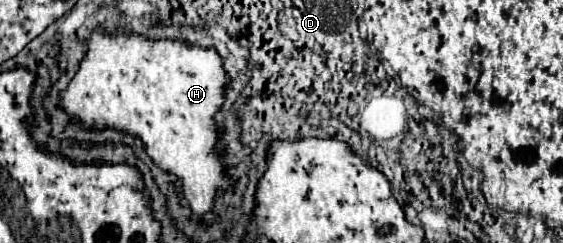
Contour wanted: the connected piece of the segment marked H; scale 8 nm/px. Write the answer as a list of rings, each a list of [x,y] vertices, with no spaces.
[[[118,31],[114,37],[92,33],[88,43],[88,55],[84,57],[80,71],[62,93],[62,105],[68,113],[78,117],[88,127],[116,127],[142,137],[148,155],[166,171],[178,175],[178,185],[184,191],[184,205],[190,205],[194,217],[212,221],[212,205],[218,189],[226,191],[230,177],[216,157],[218,131],[214,125],[214,113],[224,101],[224,87],[228,75],[224,73],[222,59],[214,49],[188,47],[182,41],[148,41],[144,37],[126,35]]]

